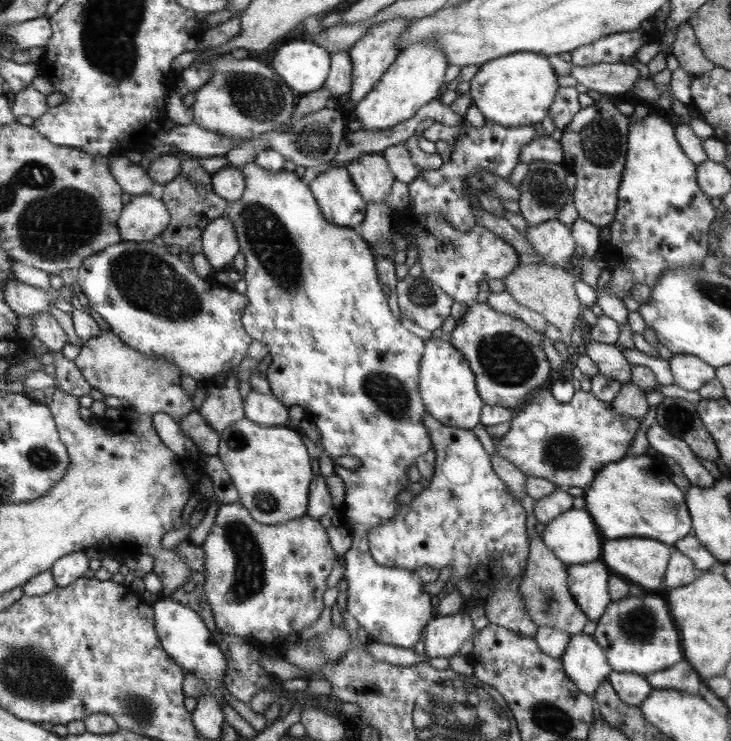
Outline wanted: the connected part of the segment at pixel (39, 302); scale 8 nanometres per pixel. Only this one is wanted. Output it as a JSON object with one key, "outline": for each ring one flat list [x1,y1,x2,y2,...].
{"outline":[[9,279,4,288,4,300,17,316,31,316,49,310,49,305,58,296,58,291,49,287,47,292,35,286]]}

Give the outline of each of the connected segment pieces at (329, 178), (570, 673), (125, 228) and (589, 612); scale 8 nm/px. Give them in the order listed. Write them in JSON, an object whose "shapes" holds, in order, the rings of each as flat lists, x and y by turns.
{"shapes":[[[332,167,316,175,308,187,316,197,316,203,330,224,355,230,362,230,367,202,353,184,345,167]],[[582,632,571,635,560,661,568,680,588,697,596,694,597,687,612,672,605,650,593,640,592,635]],[[149,194,132,196,125,204,117,219,122,241,157,241,160,233,167,228,170,216,161,199]],[[599,562,566,566,567,588,575,604,587,617,597,622,607,610,607,568]]]}

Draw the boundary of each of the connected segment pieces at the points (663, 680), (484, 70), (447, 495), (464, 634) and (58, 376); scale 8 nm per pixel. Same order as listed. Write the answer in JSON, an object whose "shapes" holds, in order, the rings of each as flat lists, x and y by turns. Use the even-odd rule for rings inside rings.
{"shapes":[[[676,662,665,670,644,675,653,689,673,688,681,692,699,694,699,684,703,681,688,662]],[[515,52,480,64,469,82,468,95,484,120,491,120,505,128,517,128,541,122,553,104,555,90,555,74,545,60,545,55,537,52]],[[427,410,423,411,422,424,435,454,433,477,418,496,409,494,401,504,401,511,397,511,393,519,369,528,368,549,372,560,377,565,409,571,424,567,432,567,437,571,447,568,450,569,449,581,467,580,487,586,490,594,479,600,482,622,501,625,522,636,535,638,538,625,528,615,519,589,520,578,528,564,529,550,529,540,525,534,525,512,519,500,507,491,504,482,492,469,492,464,489,464,487,452,483,450,479,440,475,440,471,431,441,425]],[[466,613,433,617,422,634,424,654,428,658,448,658,457,655,461,644,478,626]],[[56,352,53,353,53,366,55,367,55,388,75,397,89,394,91,386,85,382,73,361,65,359,60,352]]]}

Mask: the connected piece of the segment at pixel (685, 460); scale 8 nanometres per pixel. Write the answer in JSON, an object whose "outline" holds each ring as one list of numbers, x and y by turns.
{"outline":[[655,422,647,430,646,437,649,447,663,455,668,462,679,466,691,485,698,488,714,486,715,478,703,468,694,452,691,452,683,440,673,438]]}

